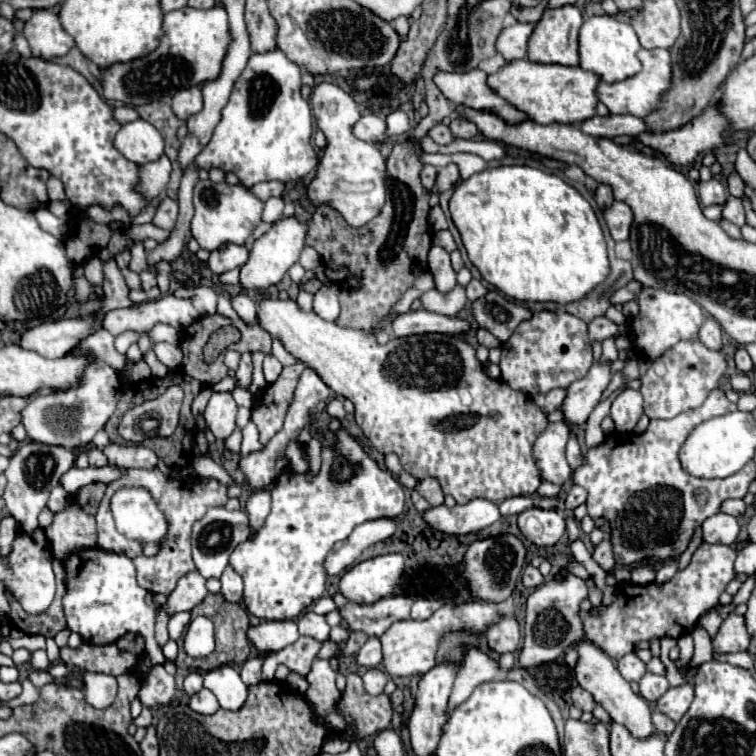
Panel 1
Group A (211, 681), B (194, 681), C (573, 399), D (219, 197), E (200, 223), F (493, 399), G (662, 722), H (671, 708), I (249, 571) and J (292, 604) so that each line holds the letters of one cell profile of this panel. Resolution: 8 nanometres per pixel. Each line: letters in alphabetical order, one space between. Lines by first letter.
A
B
C
D E
F
G
H
I J

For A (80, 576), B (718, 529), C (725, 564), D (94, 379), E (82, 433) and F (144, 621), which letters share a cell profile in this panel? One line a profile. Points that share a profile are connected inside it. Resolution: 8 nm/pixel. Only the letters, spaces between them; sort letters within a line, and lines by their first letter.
A F
B
C
D E

